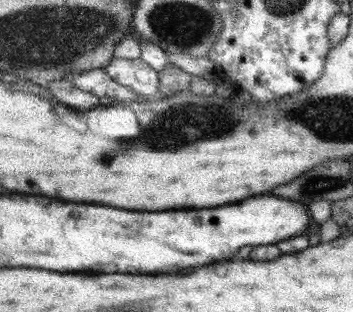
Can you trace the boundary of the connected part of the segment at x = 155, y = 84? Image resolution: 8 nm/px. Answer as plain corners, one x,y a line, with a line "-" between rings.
141,57
137,59
112,58
105,71
120,84
134,89
144,100
157,97
159,87
158,71
146,64

